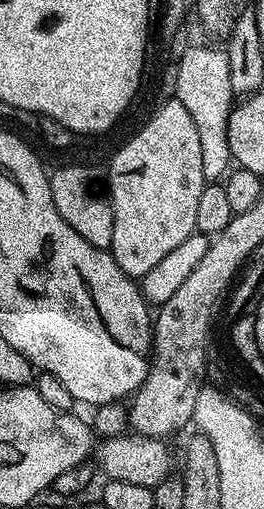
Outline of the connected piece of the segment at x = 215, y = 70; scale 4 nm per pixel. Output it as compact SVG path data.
M187 45L179 61L175 99L182 102L197 127L201 143L203 178L207 183L221 181L229 171L232 157L229 148L228 124L236 98L230 81L227 53L204 46Z

